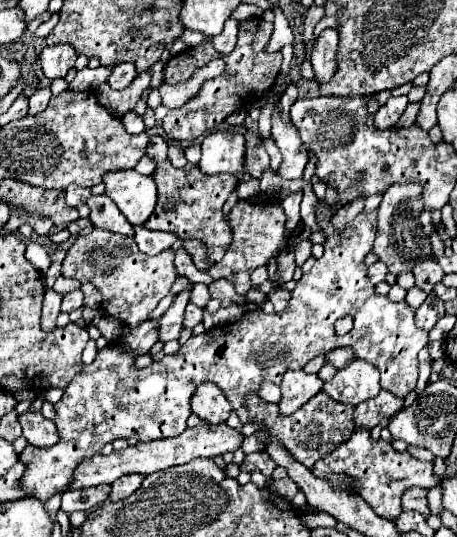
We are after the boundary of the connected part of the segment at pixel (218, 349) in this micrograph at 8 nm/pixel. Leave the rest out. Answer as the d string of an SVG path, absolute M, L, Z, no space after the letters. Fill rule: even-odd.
M317 204L317 216L323 226L323 232L327 234L325 254L313 264L313 268L307 274L301 276L301 280L293 290L293 302L287 306L285 312L265 314L261 308L251 310L233 324L215 326L199 336L191 336L187 344L183 344L175 354L165 356L159 362L153 362L149 368L137 368L135 356L117 344L107 344L105 348L101 348L95 360L71 380L71 386L65 388L63 398L55 404L55 412L57 412L55 424L61 440L51 448L27 446L19 454L19 460L25 464L25 474L23 480L19 480L19 488L31 498L37 498L39 502L47 502L51 496L69 490L79 462L87 462L87 458L99 454L105 444L117 438L125 438L125 440L137 438L139 442L151 442L151 440L173 438L183 434L183 430L187 428L187 418L191 416L191 406L189 406L191 394L195 386L203 380L211 380L223 390L231 406L237 410L239 420L245 424L249 418L247 410L241 406L241 398L245 392L257 392L263 382L279 384L279 380L287 370L299 370L311 358L339 346L347 346L353 350L357 358L371 362L381 374L381 388L393 392L395 396L405 398L407 392L411 392L417 384L417 374L419 374L417 352L427 344L427 332L415 326L413 320L415 312L405 302L391 302L387 296L375 294L373 284L367 280L367 266L363 264L363 258L373 248L373 238L377 230L377 212L359 214L343 230L343 234L337 234L333 224L329 222L335 209L330 205ZM343 316L353 316L355 326L345 336L339 336L335 334L333 326Z

